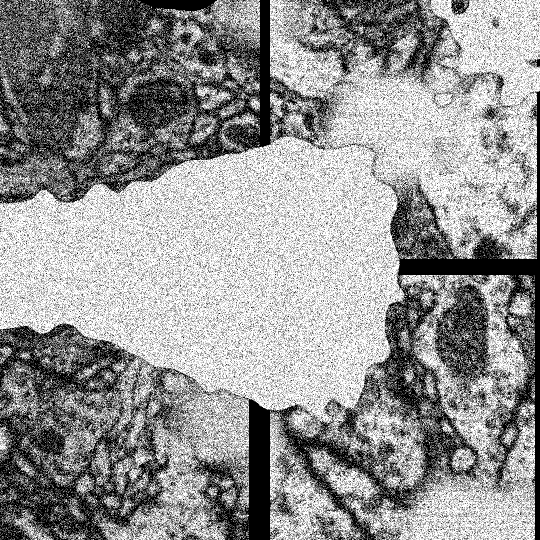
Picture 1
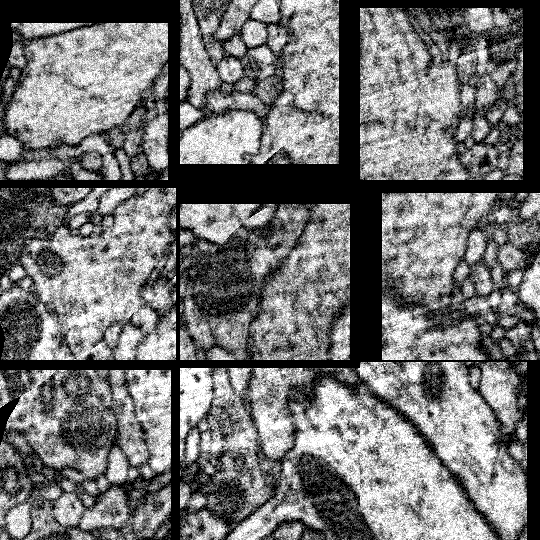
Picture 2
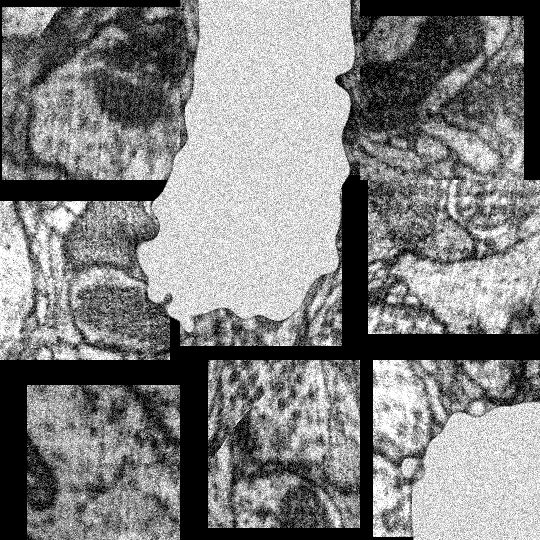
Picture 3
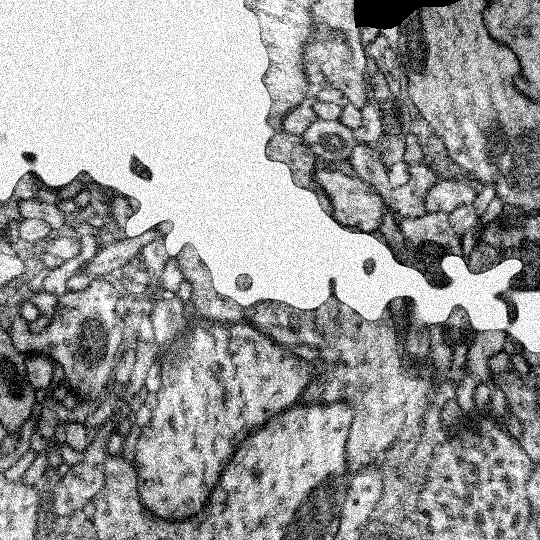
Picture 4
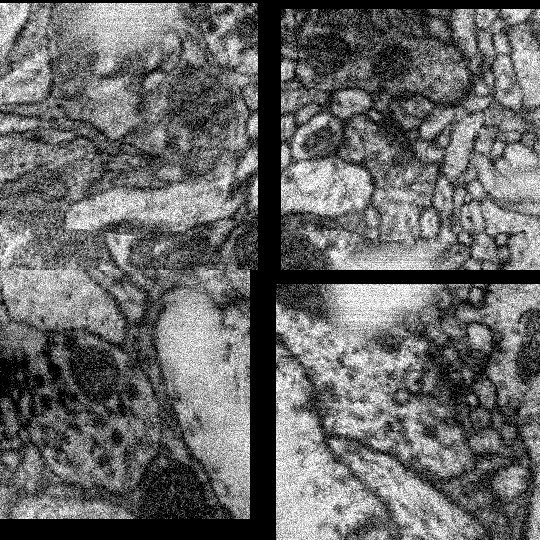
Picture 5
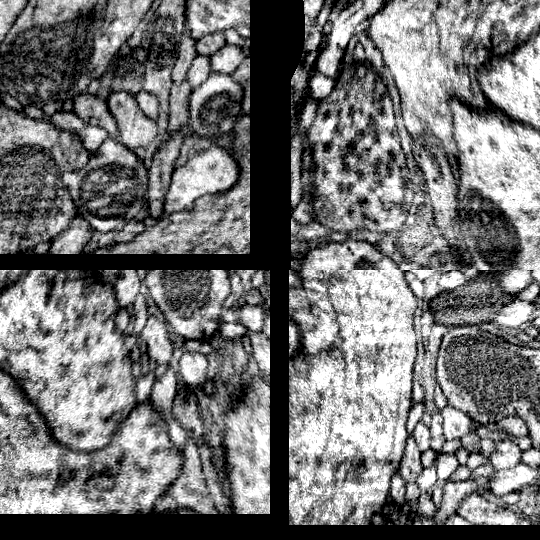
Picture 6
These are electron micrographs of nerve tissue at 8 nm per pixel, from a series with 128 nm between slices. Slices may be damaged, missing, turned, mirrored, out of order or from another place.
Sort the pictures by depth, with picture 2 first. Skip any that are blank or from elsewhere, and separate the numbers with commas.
2, 4, 6, 3, 1, 5

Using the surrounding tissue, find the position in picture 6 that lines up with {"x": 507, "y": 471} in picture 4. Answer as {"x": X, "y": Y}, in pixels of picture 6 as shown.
{"x": 341, "y": 134}

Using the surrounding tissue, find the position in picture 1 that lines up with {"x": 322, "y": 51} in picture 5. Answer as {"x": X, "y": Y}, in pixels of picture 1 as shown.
{"x": 255, "y": 52}

